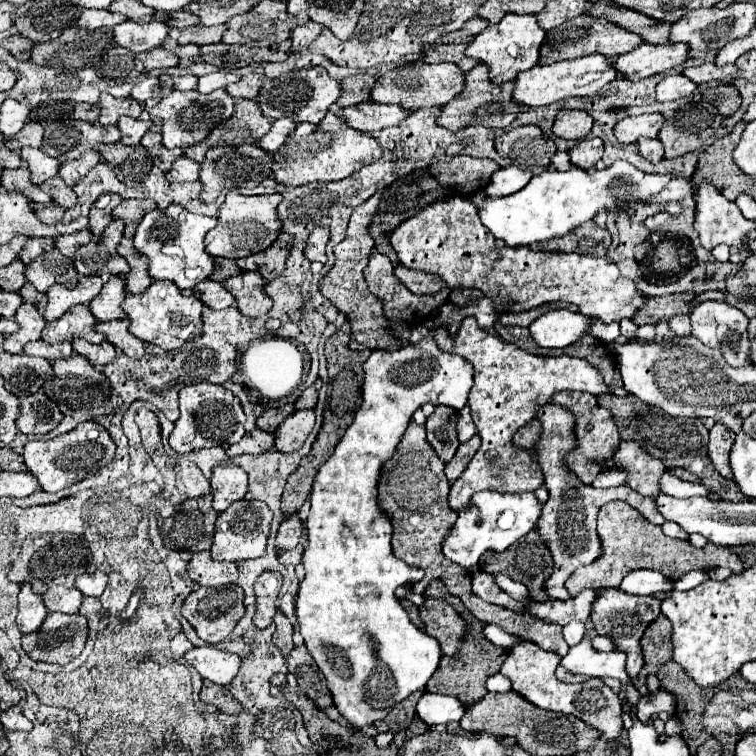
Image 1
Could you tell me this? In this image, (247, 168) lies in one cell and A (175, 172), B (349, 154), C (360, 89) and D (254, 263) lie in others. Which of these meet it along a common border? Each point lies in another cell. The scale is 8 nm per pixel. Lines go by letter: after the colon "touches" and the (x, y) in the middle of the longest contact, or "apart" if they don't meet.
A: touches (199, 171)
B: touches (271, 165)
C: apart
D: apart

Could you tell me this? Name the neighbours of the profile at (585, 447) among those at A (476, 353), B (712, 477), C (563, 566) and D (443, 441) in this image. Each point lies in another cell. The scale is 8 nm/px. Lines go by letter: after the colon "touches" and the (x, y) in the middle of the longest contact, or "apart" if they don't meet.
A: touches (572, 390)
B: touches (612, 417)
C: touches (574, 441)
D: apart

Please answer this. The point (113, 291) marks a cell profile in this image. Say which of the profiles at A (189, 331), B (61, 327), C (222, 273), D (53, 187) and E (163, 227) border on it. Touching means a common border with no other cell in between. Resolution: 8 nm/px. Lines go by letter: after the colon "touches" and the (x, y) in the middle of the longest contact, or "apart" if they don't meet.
A: touches (122, 308)
B: touches (91, 313)
C: apart
D: apart
E: apart

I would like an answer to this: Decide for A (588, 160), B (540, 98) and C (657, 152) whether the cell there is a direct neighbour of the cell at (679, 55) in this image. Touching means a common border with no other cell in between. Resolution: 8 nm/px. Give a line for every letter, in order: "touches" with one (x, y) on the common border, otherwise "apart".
A: apart
B: touches (613, 67)
C: apart

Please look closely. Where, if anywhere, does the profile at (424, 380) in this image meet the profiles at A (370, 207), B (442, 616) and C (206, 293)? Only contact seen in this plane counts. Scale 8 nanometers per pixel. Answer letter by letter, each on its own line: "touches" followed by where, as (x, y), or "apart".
A: touches (387, 349)
B: touches (435, 640)
C: apart

